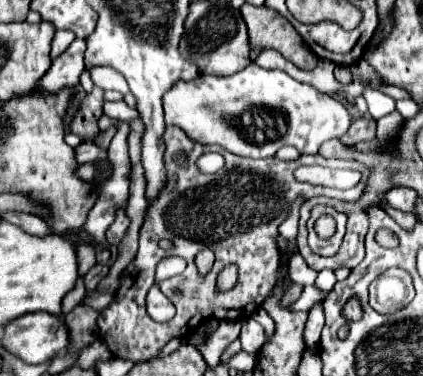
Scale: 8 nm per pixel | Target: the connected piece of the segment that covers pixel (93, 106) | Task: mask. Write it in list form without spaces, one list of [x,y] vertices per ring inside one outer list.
[[[94,88],[94,92],[90,92],[78,114],[74,116],[72,124],[70,124],[70,130],[82,140],[82,142],[94,142],[96,136],[100,134],[100,128],[98,128],[98,118],[102,116],[102,88]]]

